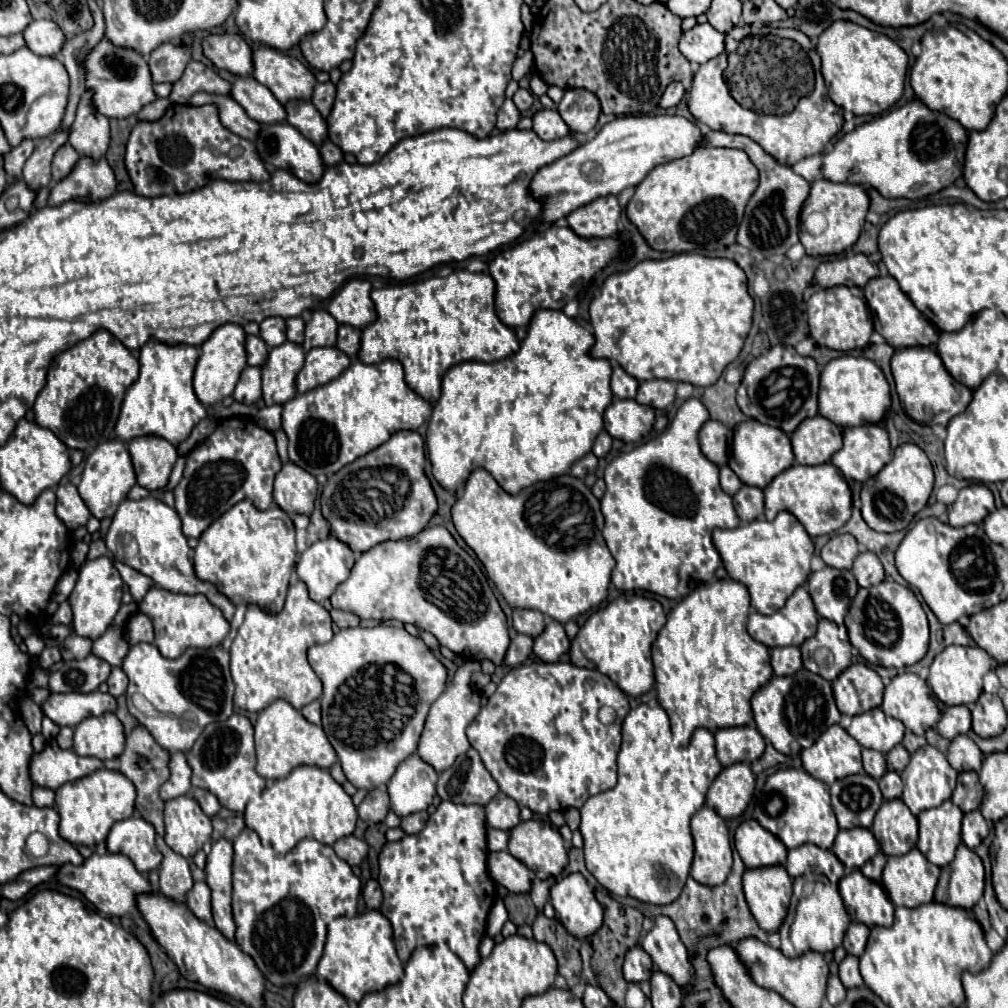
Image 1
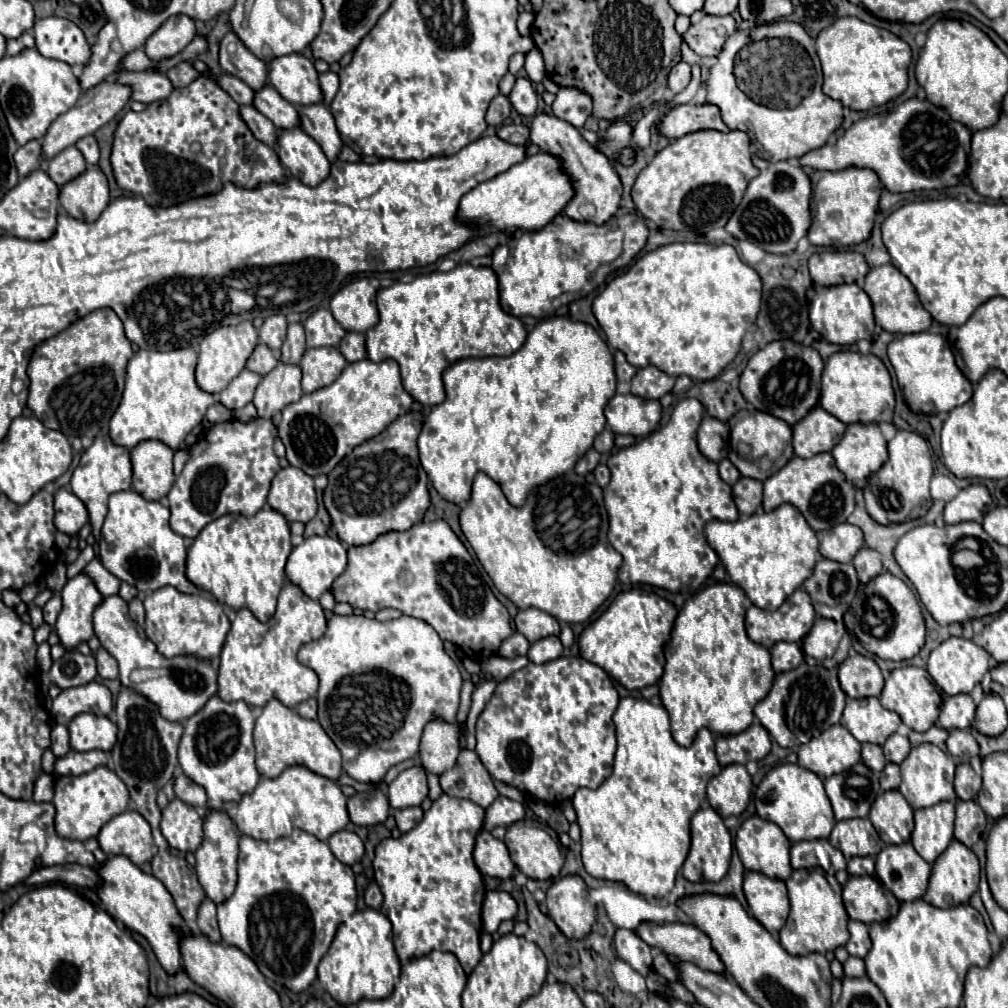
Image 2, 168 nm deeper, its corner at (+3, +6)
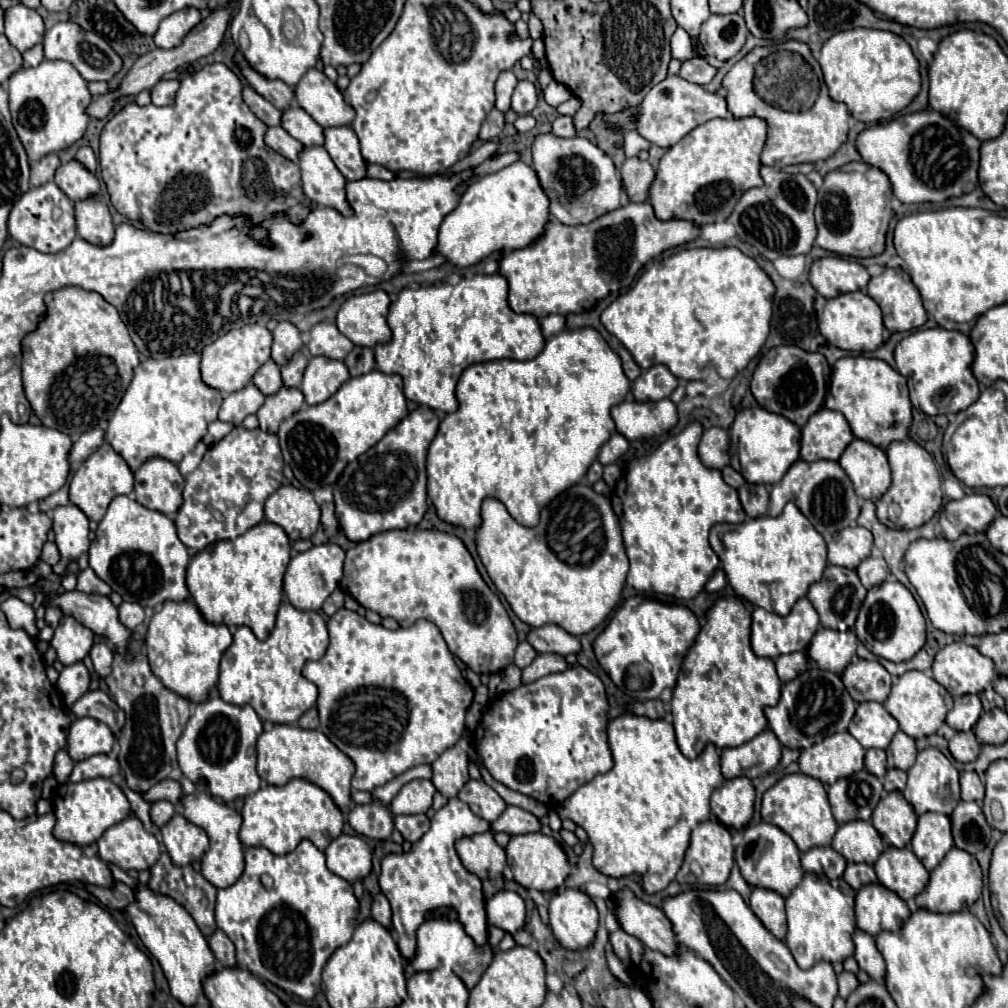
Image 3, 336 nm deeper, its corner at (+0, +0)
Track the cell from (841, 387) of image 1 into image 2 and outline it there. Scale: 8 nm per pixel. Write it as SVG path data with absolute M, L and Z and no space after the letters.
M841 350L829 356L821 378L821 406L845 424L881 424L893 420L895 392L885 364L875 354Z

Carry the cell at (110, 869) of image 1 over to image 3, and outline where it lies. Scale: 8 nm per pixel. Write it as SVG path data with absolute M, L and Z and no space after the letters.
M148 886L134 888L134 902L124 908L124 914L136 928L142 944L160 962L164 976L168 978L172 996L184 1006L192 1006L196 1002L196 996L202 992L202 980L216 970L214 954L192 916L176 900L158 894Z

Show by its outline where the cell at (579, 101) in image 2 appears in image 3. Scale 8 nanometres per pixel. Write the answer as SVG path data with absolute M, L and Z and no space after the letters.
M558 116L552 124L552 132L560 138L572 138L576 136L576 128L574 128L574 118L572 116Z

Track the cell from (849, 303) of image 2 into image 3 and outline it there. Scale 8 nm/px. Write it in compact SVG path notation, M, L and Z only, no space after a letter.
M848 292L848 294L840 294L836 298L830 298L824 306L824 312L820 314L818 328L830 346L836 346L842 350L852 350L852 352L872 352L884 340L880 306L862 292Z

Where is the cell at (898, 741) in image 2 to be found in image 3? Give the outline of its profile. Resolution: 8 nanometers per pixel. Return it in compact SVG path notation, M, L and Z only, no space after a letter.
M896 732L890 746L886 748L886 754L888 754L888 764L892 762L894 768L908 770L916 758L916 744L908 734Z

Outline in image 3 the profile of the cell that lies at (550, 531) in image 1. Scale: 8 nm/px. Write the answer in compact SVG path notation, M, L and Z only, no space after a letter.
M574 484L558 496L542 508L540 524L534 528L518 524L498 498L486 498L480 514L482 524L476 530L476 552L496 590L508 600L522 622L536 628L558 624L566 632L582 636L600 626L618 604L628 574L628 558L622 546L620 524L608 496L596 494L586 484Z

